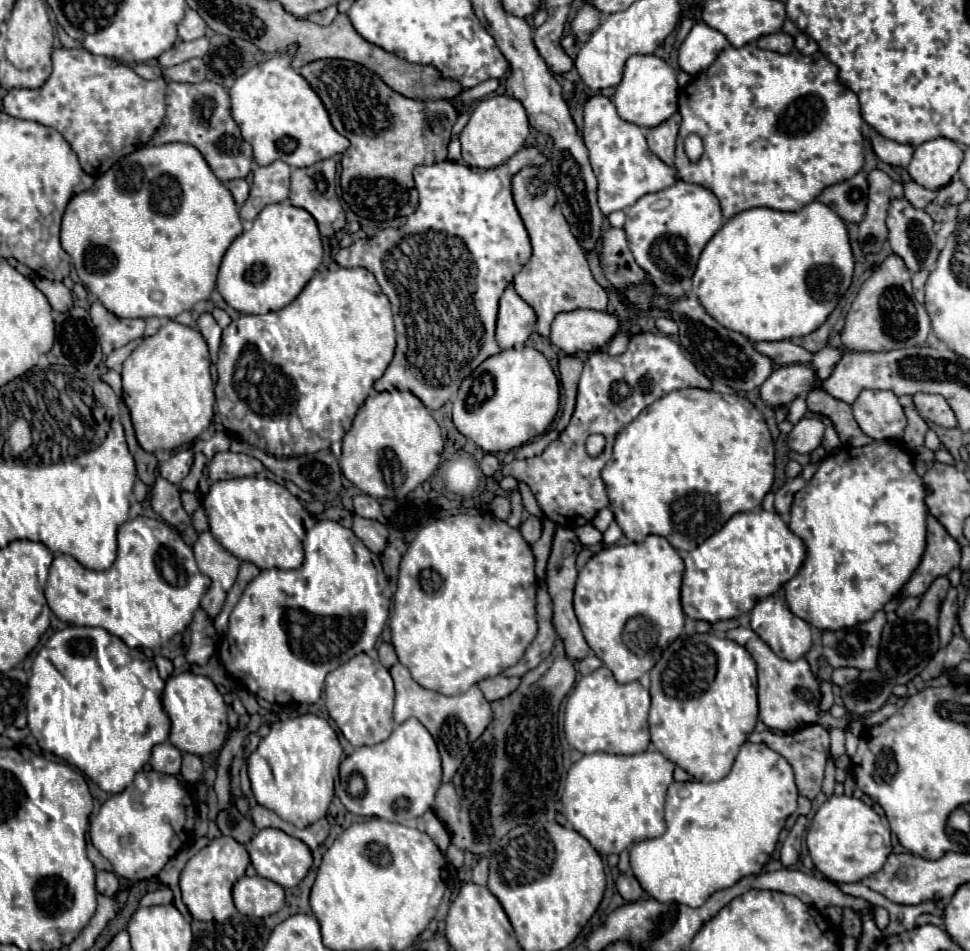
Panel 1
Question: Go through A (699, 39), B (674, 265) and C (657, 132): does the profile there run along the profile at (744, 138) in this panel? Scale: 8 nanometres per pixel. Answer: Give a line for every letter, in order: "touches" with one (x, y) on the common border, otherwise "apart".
A: touches (712, 63)
B: touches (710, 192)
C: touches (676, 137)

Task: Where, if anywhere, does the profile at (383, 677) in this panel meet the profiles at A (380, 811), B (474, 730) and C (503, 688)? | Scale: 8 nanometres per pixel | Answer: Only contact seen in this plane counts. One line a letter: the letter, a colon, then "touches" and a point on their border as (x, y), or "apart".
A: touches (375, 744)
B: touches (394, 696)
C: apart

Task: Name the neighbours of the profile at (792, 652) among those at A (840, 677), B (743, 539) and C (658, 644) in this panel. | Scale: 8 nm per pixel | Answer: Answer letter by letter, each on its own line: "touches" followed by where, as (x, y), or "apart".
A: apart
B: touches (760, 599)
C: apart

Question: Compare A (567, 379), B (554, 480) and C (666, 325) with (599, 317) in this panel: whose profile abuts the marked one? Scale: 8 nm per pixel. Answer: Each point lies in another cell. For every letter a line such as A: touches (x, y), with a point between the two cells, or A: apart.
A: touches (571, 354)
B: touches (594, 351)
C: apart

